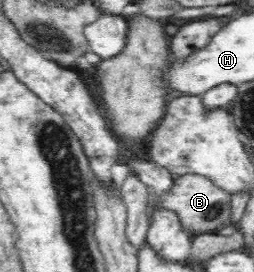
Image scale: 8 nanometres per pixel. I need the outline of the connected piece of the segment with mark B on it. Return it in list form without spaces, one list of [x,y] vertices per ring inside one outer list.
[[[186,174],[180,176],[168,191],[158,192],[158,199],[152,207],[148,207],[148,213],[154,210],[174,210],[180,224],[188,235],[195,237],[204,233],[216,233],[228,224],[230,219],[231,197],[226,190],[220,188],[210,178],[200,174]]]

